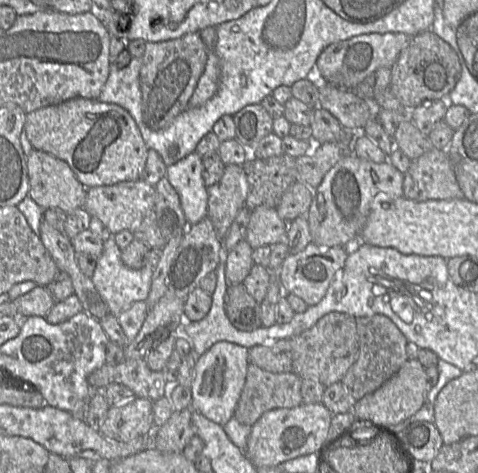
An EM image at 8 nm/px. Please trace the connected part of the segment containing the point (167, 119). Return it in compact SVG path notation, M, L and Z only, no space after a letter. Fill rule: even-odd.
M200 32L185 34L179 38L147 42L139 81L141 89L141 111L144 123L154 131L167 128L188 108L198 81L207 63L207 48Z

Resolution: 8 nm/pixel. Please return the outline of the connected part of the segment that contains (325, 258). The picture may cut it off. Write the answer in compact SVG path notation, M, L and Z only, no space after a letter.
M311 242L302 251L289 254L284 260L277 271L280 284L286 291L305 301L307 305L318 304L326 295L335 273L344 266L350 248L352 247L320 246Z

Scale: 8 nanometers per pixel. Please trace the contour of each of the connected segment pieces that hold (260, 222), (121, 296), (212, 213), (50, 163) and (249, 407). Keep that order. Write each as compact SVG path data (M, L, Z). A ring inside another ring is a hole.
M256 208L251 211L245 241L253 248L273 246L285 241L287 221L279 217L275 208Z
M102 237L102 239L103 251L96 261L95 271L90 279L108 305L111 314L117 317L135 302L147 300L154 268L142 267L135 270L128 268L121 261L121 249L116 245L113 237Z
M227 165L221 180L207 187L207 218L219 239L223 240L238 213L245 208L247 191L242 165Z
M33 149L27 155L27 168L29 177L28 197L42 209L55 208L70 213L77 208L83 208L87 188L78 181L66 162L48 153Z
M249 364L243 390L235 408L234 417L241 424L252 427L267 411L277 408L293 408L303 404L301 377L293 372L273 373Z

